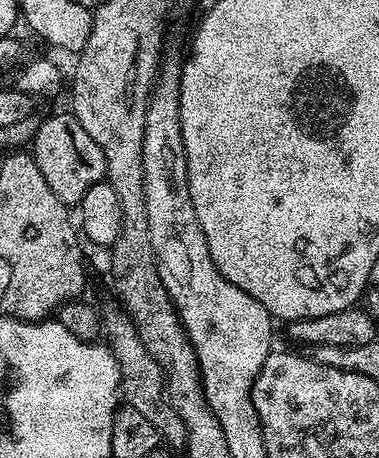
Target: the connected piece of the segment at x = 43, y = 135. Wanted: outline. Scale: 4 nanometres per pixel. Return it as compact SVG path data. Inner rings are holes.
M64 110L57 116L41 119L32 135L30 151L38 170L42 170L42 178L50 185L50 190L58 194L58 198L69 206L78 206L82 198L86 198L86 190L90 186L101 183L105 179L106 158L102 158L102 150L98 150L98 142L82 130L82 122Z

